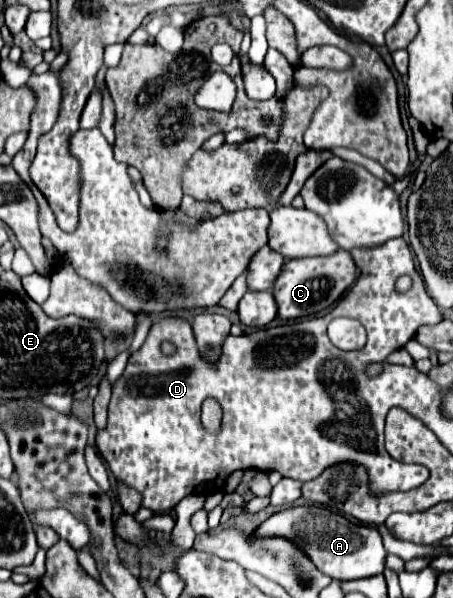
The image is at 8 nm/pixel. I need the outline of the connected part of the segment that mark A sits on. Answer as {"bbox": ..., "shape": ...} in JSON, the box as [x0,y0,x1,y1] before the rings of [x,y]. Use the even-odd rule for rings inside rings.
{"bbox":[256,505,386,581],"shape":[[[320,505],[310,507],[292,507],[286,511],[274,513],[270,519],[266,519],[256,533],[276,533],[282,537],[292,537],[304,553],[312,557],[316,567],[326,573],[332,579],[346,581],[346,579],[362,579],[362,577],[374,577],[380,575],[386,567],[386,555],[382,535],[376,527],[358,525],[356,521],[350,521],[344,515],[324,513]]]}

